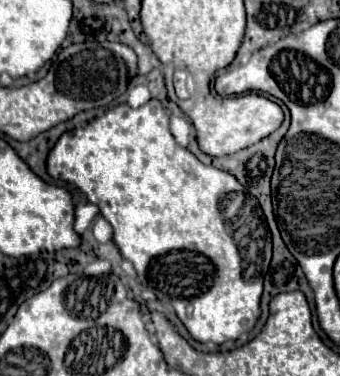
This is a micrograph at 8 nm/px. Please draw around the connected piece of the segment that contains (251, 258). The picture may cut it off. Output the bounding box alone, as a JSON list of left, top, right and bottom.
[46,99,272,343]

